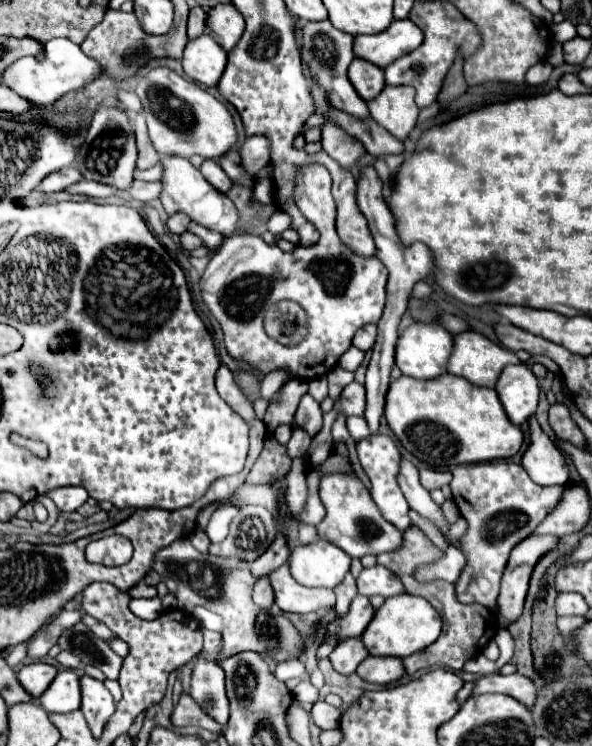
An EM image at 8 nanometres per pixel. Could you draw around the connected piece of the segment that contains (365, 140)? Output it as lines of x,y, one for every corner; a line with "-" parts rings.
335,111
335,113
331,113
331,117
335,117
335,123
343,125
343,129
347,129
347,133
351,133
355,139
359,139
373,157
383,157
389,153
405,151
403,143
397,137
393,137
387,129
383,129
373,117
357,119
343,111

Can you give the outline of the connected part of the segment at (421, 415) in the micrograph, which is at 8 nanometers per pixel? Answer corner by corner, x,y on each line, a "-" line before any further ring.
441,375
437,379
429,379
429,381
419,381
419,379
413,379
413,377
399,377
397,381
393,381
389,385
389,393
387,393
387,405
385,405
385,417
387,417
387,423
389,427
395,431
395,435
399,437
399,441
403,443
403,447
407,451
411,451
417,459
421,459
423,463
427,463
429,467
433,469
447,469
447,467
455,467
455,465
463,465
463,461
467,463
481,463
481,461
491,461
491,459
507,459
507,457
513,457
521,445
523,445
523,431
513,425
509,419
507,419
507,413
497,397
497,391
495,389
487,389
487,387
477,387
473,383
469,383
467,379
461,379
461,377
455,377
455,375

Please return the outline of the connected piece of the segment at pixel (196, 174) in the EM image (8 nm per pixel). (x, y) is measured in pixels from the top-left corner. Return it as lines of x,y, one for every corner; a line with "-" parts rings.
163,155
161,157
161,165
163,165
163,175
161,175
161,203
165,207
165,211
169,215
183,211
187,213
195,223
219,231
225,237
231,237
237,231
237,207
233,205
233,201
225,195
219,193
217,189
213,189
201,175
199,169
195,169
189,159
183,157
175,157
175,155

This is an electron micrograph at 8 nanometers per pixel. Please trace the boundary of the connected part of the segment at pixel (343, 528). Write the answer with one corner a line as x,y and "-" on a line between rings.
355,471
323,475
319,481
319,497
327,511
325,519
317,525
319,539
337,545
339,549
357,559
367,553
379,555
399,549
403,535
389,521
383,521
383,515
379,513
379,509
375,509
367,487
361,483

